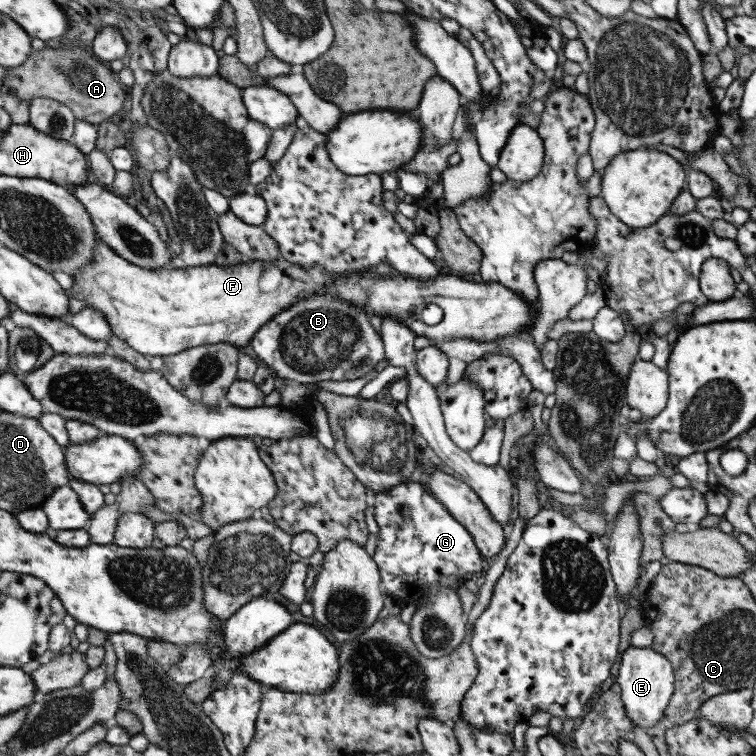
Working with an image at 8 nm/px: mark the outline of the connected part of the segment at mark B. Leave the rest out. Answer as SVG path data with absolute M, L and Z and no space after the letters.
M317 294L293 302L293 306L269 318L253 334L250 344L255 356L274 376L299 384L355 380L384 358L380 332L373 330L366 310L349 306L333 298L333 294Z

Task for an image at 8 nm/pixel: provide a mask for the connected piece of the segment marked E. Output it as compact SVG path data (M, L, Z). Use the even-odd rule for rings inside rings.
M630 646L622 652L615 683L620 688L620 699L625 717L636 727L647 730L655 723L665 720L665 708L673 694L674 676L670 663L649 647Z

